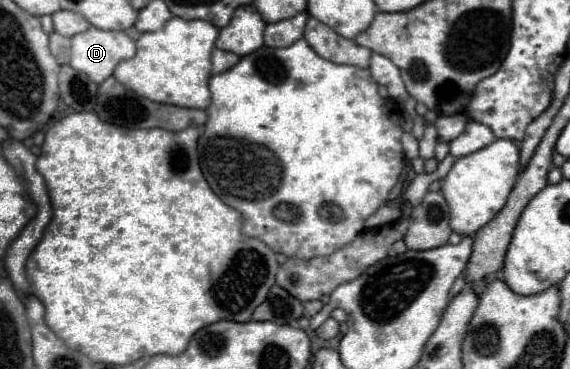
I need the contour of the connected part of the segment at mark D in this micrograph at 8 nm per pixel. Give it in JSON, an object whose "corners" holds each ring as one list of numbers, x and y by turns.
{"corners":[[89,28,71,38,71,68,87,74,95,84,105,82,121,60,135,56,135,42,125,32]]}

